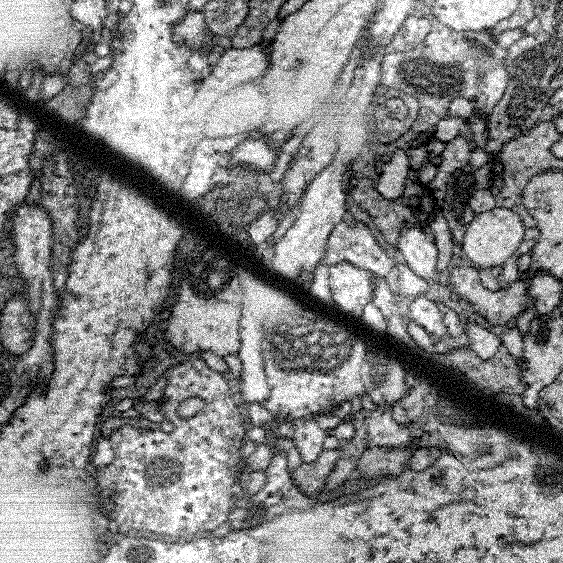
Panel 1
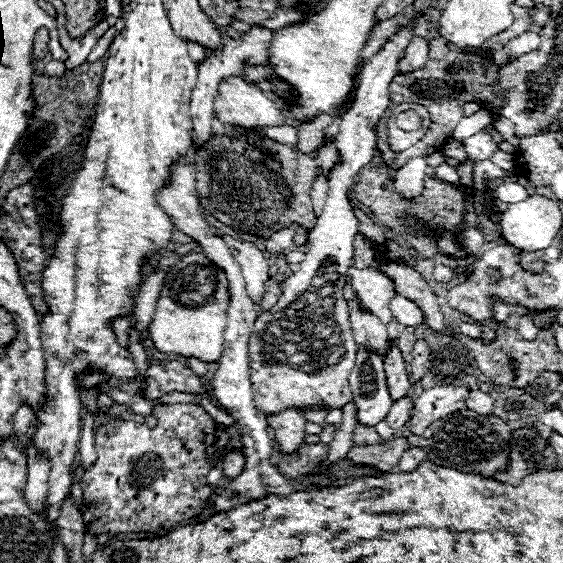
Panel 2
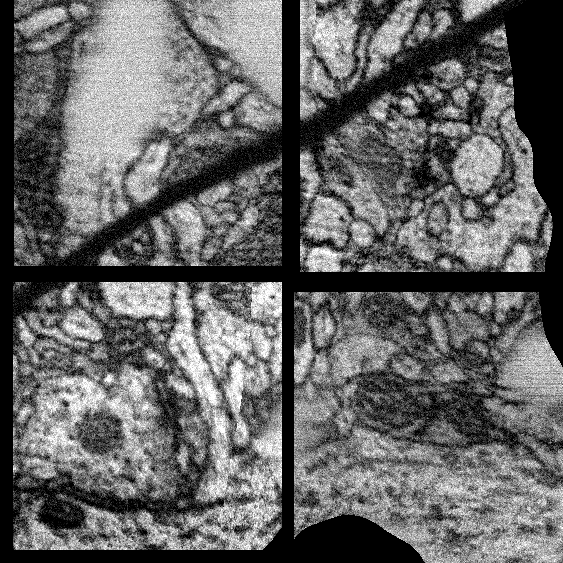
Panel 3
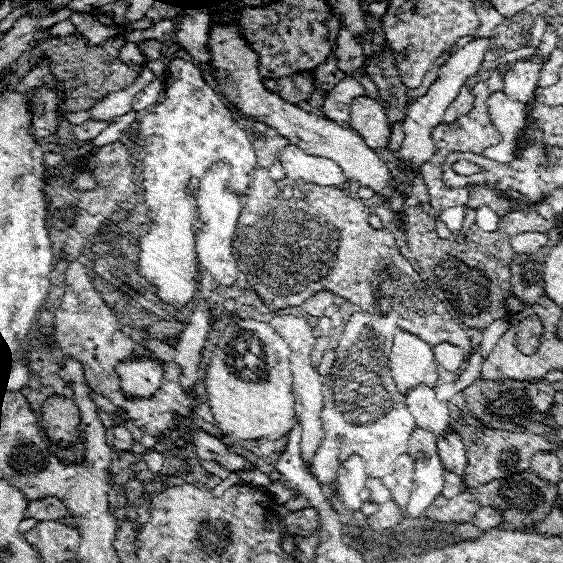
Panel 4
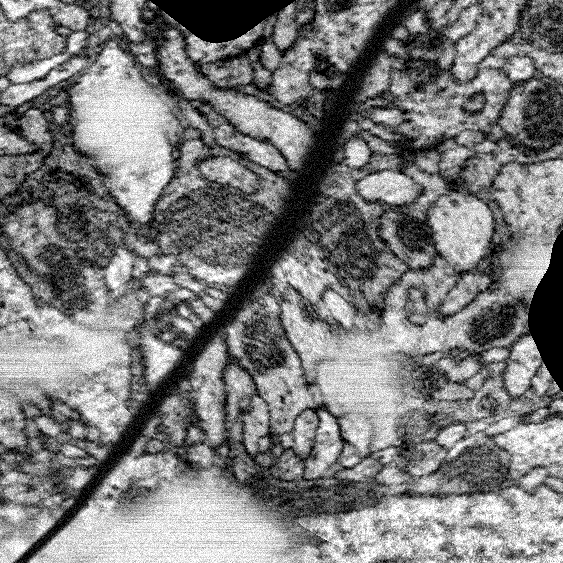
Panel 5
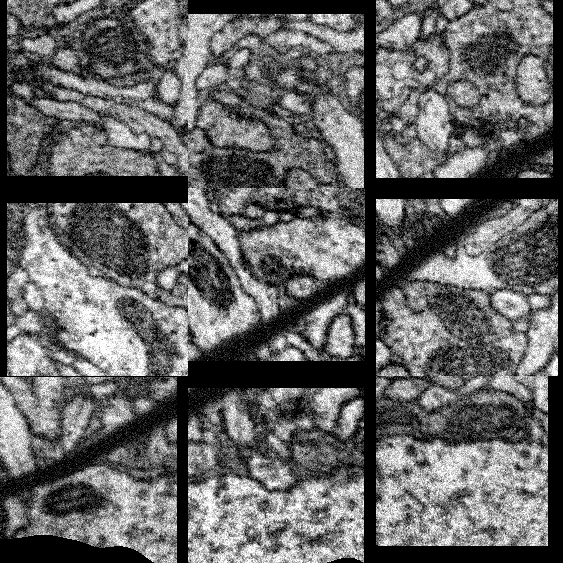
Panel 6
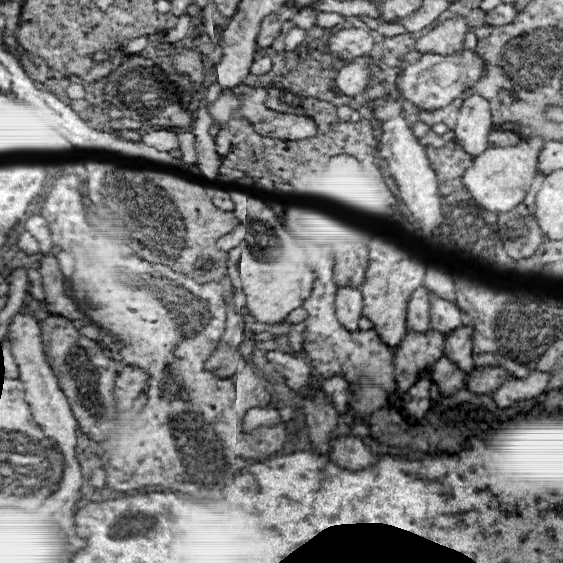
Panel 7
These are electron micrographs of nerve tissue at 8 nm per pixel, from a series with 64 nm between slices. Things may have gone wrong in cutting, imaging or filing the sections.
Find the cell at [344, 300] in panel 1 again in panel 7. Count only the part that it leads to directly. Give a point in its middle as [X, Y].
[396, 267]

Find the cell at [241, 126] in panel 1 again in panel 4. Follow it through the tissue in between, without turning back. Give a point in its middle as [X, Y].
[297, 164]

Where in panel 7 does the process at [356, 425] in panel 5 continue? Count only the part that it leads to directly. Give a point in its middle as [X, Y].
[459, 347]

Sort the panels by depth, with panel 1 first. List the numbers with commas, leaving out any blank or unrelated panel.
1, 2, 3, 4, 5, 6, 7

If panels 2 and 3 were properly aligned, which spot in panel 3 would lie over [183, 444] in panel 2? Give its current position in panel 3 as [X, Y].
[144, 411]

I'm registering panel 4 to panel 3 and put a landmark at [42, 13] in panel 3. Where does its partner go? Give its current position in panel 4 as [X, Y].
[112, 101]

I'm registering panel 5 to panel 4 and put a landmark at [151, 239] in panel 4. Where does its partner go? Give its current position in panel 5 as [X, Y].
[70, 201]

